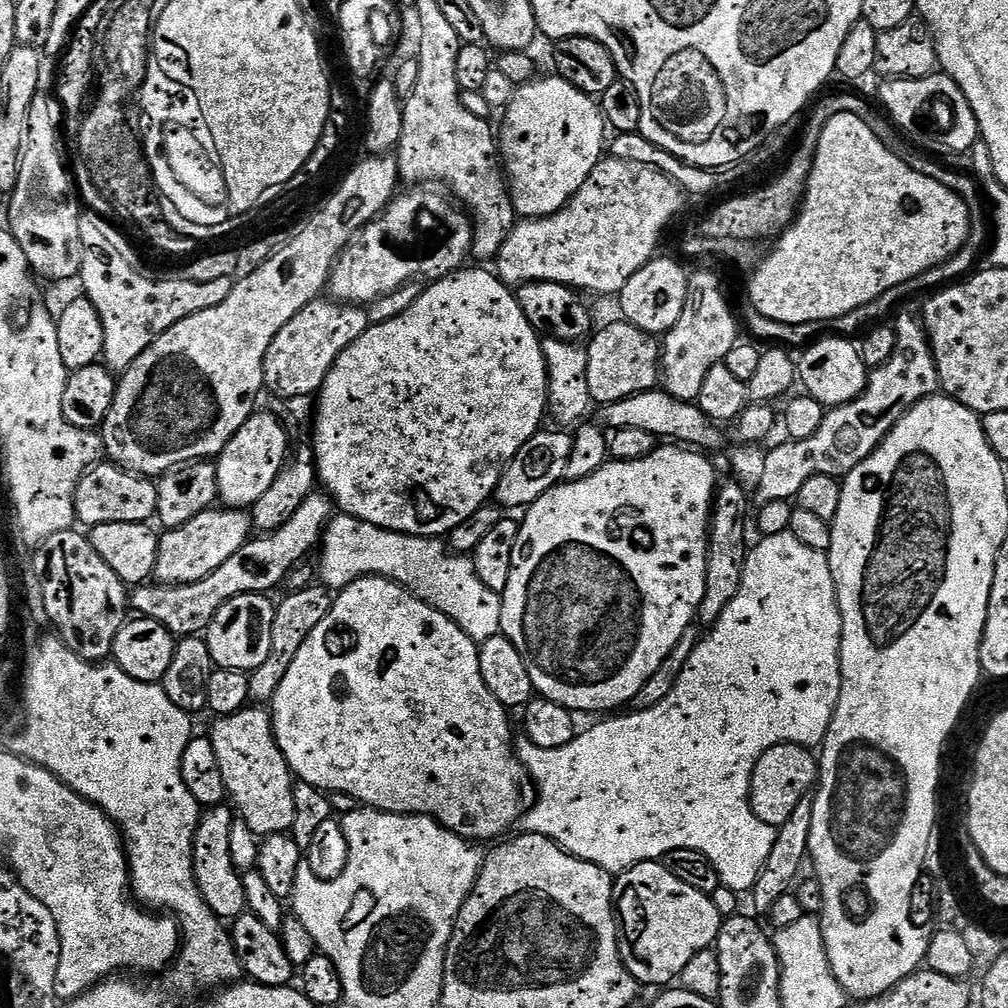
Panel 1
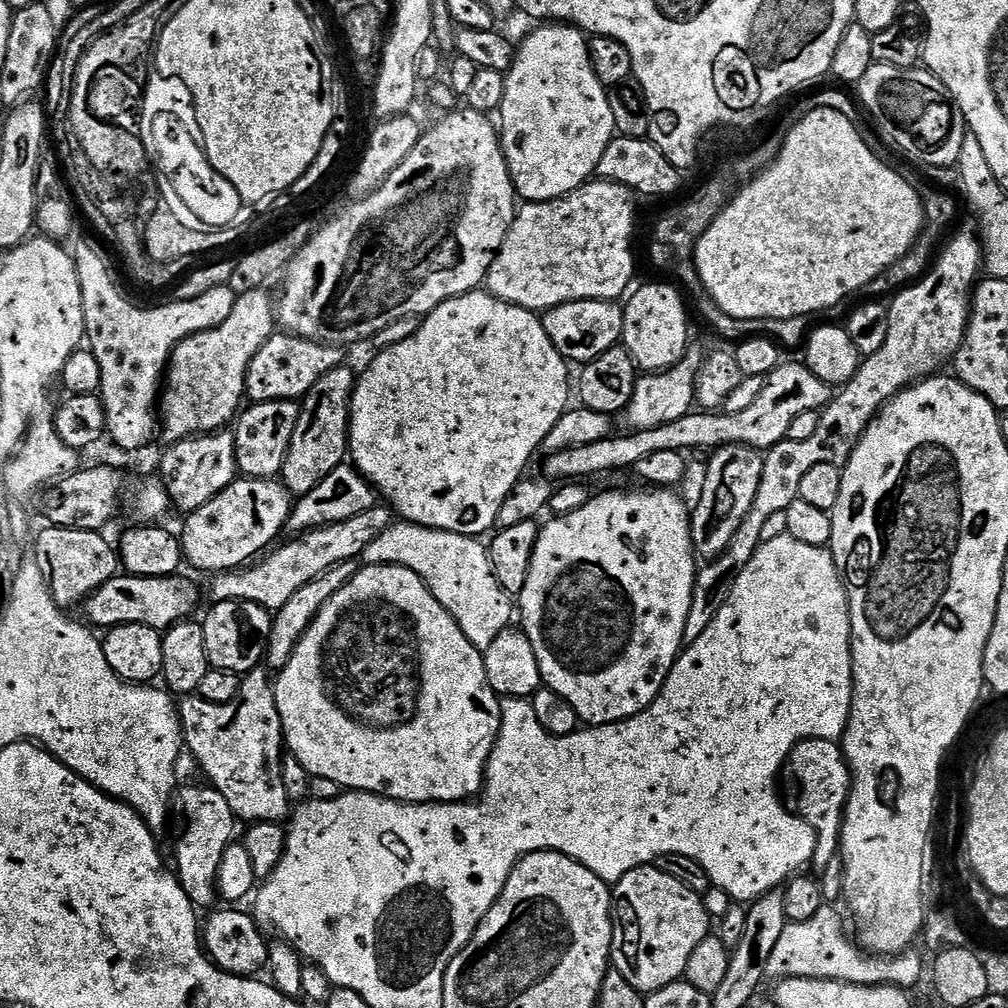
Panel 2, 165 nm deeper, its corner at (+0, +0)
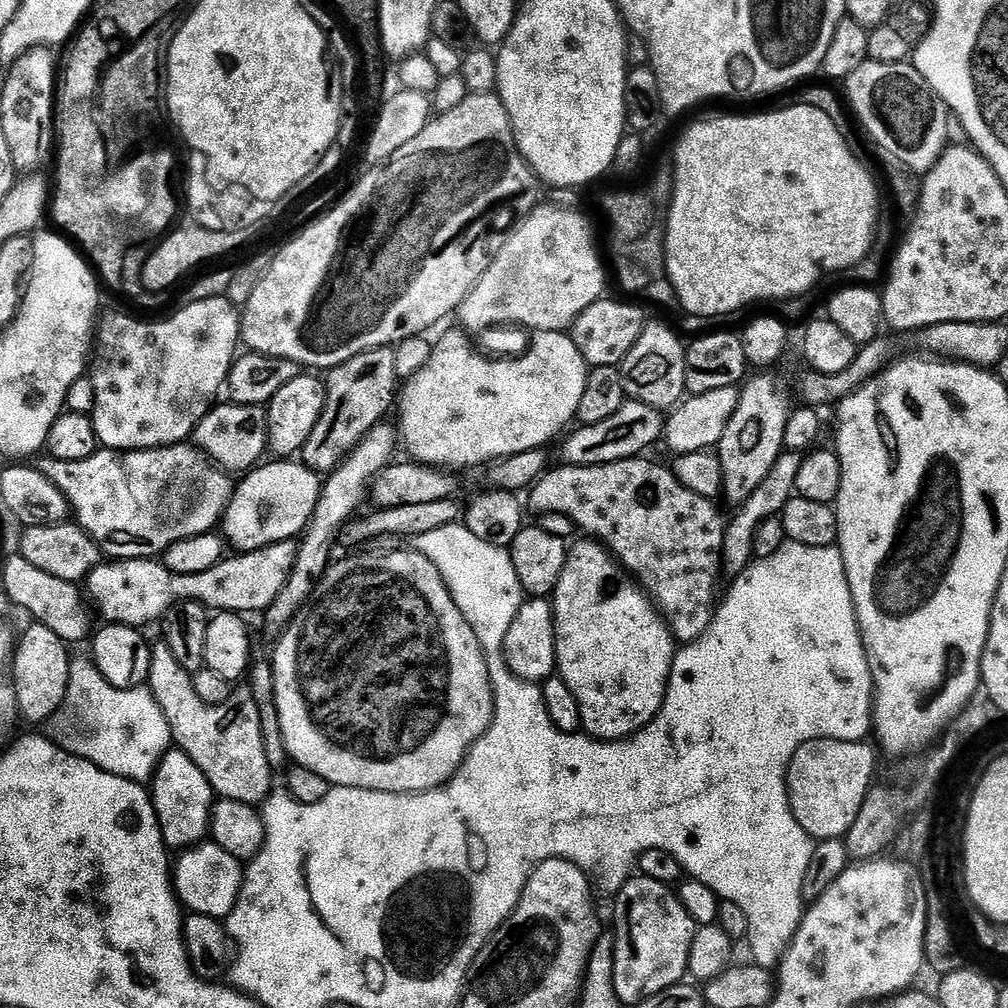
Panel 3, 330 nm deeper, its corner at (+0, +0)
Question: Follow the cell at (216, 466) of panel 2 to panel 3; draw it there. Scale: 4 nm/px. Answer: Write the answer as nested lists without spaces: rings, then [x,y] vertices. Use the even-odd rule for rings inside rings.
[[[217,403],[198,422],[194,433],[195,447],[207,454],[213,464],[219,464],[229,473],[247,473],[257,467],[265,455],[268,443],[268,421],[263,407],[254,404]]]

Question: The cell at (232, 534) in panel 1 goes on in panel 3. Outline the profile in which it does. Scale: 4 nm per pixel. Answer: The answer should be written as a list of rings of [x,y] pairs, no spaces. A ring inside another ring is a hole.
[[[280,458],[276,464],[261,463],[259,466],[251,469],[243,477],[244,480],[235,485],[232,493],[232,501],[228,504],[228,508],[224,512],[222,521],[222,536],[229,545],[232,544],[237,553],[253,552],[259,548],[265,548],[271,544],[277,544],[283,540],[290,540],[299,537],[307,528],[312,520],[314,510],[318,506],[318,498],[322,487],[321,477],[310,469],[304,463],[297,462],[292,458]]]

